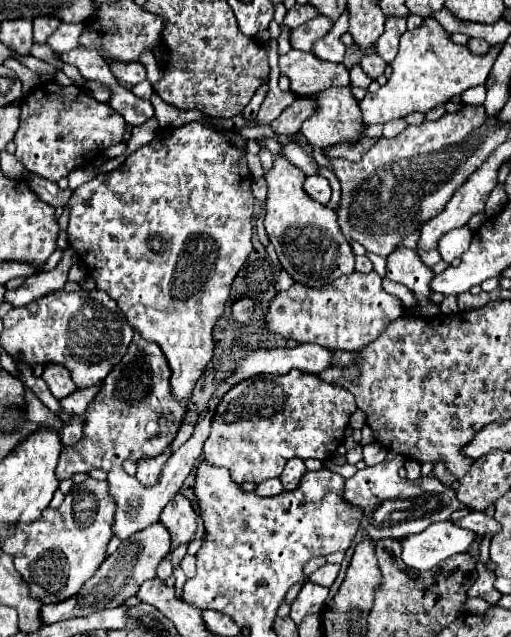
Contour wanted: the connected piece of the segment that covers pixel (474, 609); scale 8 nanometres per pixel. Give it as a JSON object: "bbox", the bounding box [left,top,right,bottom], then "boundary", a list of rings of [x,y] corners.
{"bbox":[463,598,491,614],"boundary":[[[467,598],[465,600],[465,606],[463,606],[463,612],[469,612],[469,614],[483,614],[491,604],[481,600],[481,598]]]}

